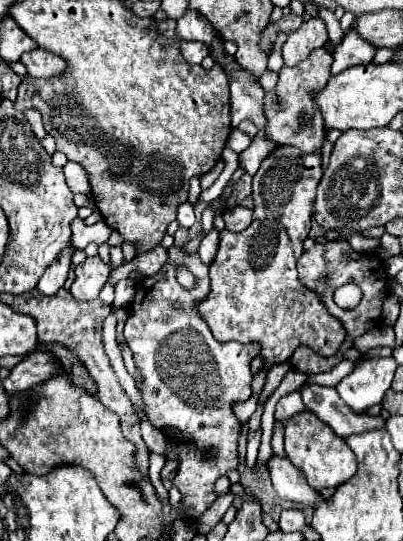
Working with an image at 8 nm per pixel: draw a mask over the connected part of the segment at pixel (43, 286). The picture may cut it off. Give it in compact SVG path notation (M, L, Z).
M69 247L69 253L65 253L65 257L59 257L57 261L53 261L53 265L49 265L49 269L43 273L43 277L39 279L37 289L45 295L53 295L57 293L69 273L69 265L71 265L71 255L73 255L75 247Z

